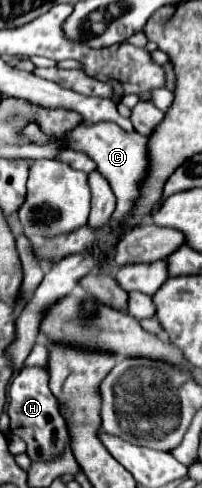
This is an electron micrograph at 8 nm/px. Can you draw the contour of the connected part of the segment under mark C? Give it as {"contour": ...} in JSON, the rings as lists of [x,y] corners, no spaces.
{"contour":[[[31,122],[21,130],[21,136],[25,136],[25,144],[47,146],[47,144],[59,142],[65,150],[79,150],[79,152],[87,154],[97,164],[97,170],[109,180],[109,184],[117,196],[117,210],[113,212],[111,222],[117,224],[125,214],[129,214],[129,210],[133,208],[133,200],[137,200],[137,196],[139,196],[137,184],[141,182],[141,178],[145,174],[145,166],[147,166],[147,158],[145,158],[147,136],[141,136],[137,132],[125,132],[113,122],[97,122],[97,124],[81,122],[73,130],[65,132],[63,136],[45,134],[39,124]]]}

